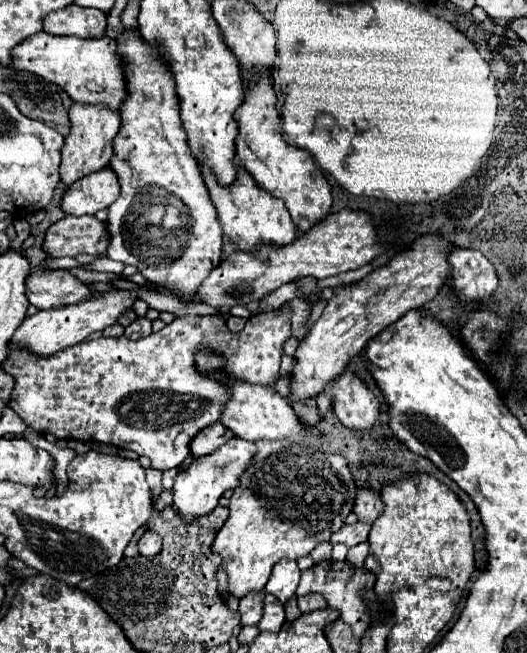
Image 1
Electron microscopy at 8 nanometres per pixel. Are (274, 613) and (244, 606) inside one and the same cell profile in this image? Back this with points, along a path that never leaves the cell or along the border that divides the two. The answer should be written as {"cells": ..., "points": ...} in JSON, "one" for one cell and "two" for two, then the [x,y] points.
{"cells":"two","points":[[257,626],[257,623],[259,623],[259,621],[262,619],[264,613],[264,600],[266,594]]}

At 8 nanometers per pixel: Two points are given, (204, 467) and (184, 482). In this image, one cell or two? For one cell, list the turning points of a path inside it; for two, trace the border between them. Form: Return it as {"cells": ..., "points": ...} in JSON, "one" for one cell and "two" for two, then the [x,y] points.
{"cells":"one","points":[[195,477]]}

